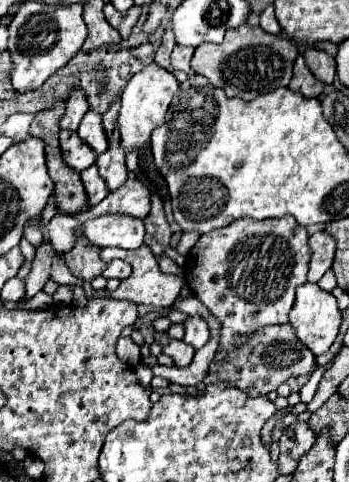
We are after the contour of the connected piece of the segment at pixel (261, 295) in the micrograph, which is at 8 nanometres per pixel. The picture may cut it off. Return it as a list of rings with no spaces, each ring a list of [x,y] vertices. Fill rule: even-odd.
[[[293,216],[269,218],[269,220],[253,220],[239,218],[225,228],[211,230],[199,238],[193,250],[187,254],[185,280],[191,292],[211,310],[211,314],[223,322],[221,328],[221,344],[219,350],[229,352],[239,346],[239,338],[243,334],[255,332],[255,328],[269,324],[287,324],[289,310],[295,302],[295,288],[307,282],[307,270],[311,260],[309,248],[309,232]]]

